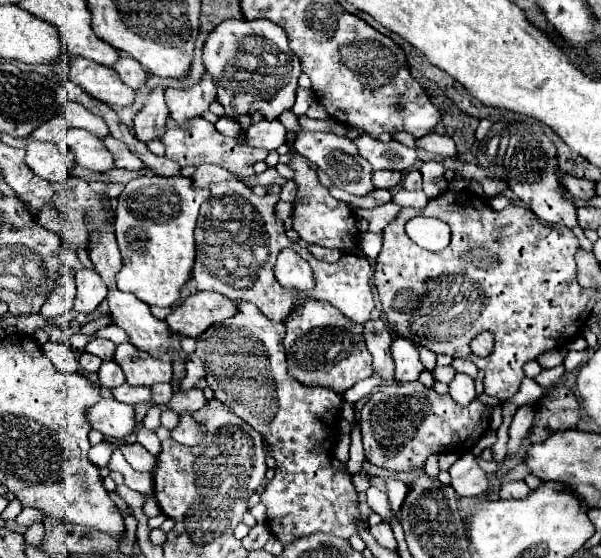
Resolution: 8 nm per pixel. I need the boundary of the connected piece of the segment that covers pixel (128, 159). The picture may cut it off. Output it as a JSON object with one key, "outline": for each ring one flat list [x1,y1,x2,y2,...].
{"outline":[[106,136,106,138,104,138,104,144,106,144,106,148,112,152,116,168,126,168,126,170,132,170,132,172,144,168,142,160,136,158,136,156,128,150,128,146,126,146,124,142,116,140,114,136]]}

